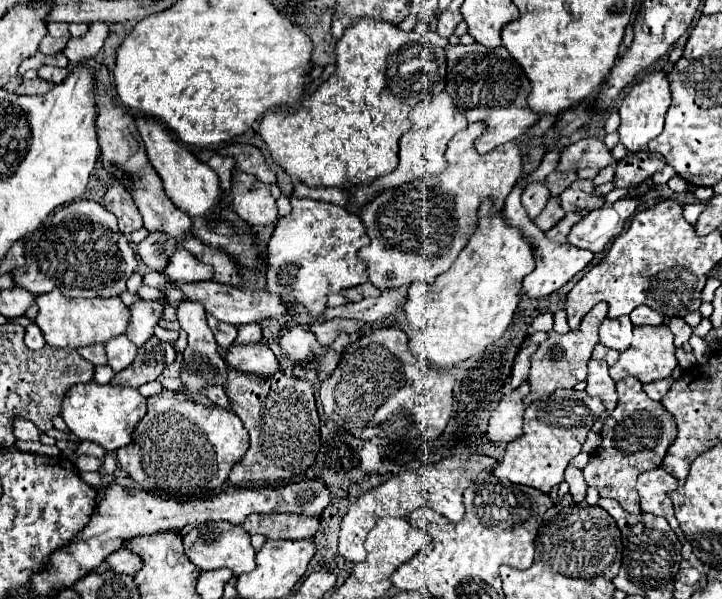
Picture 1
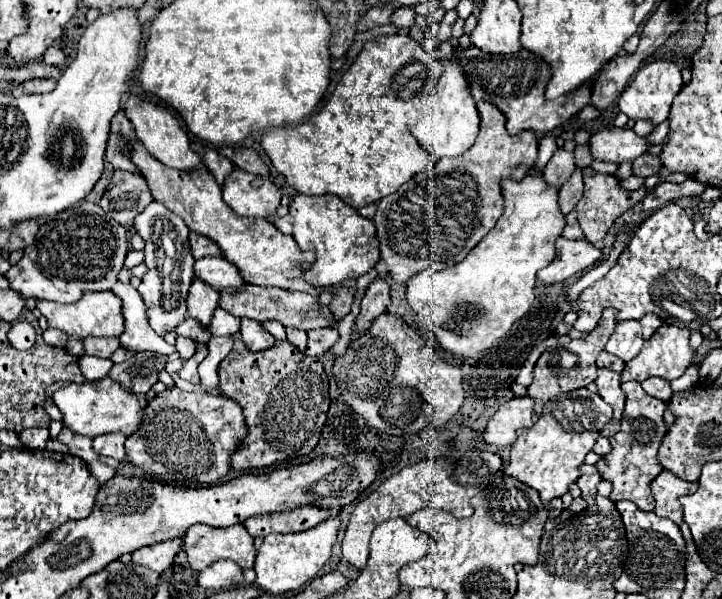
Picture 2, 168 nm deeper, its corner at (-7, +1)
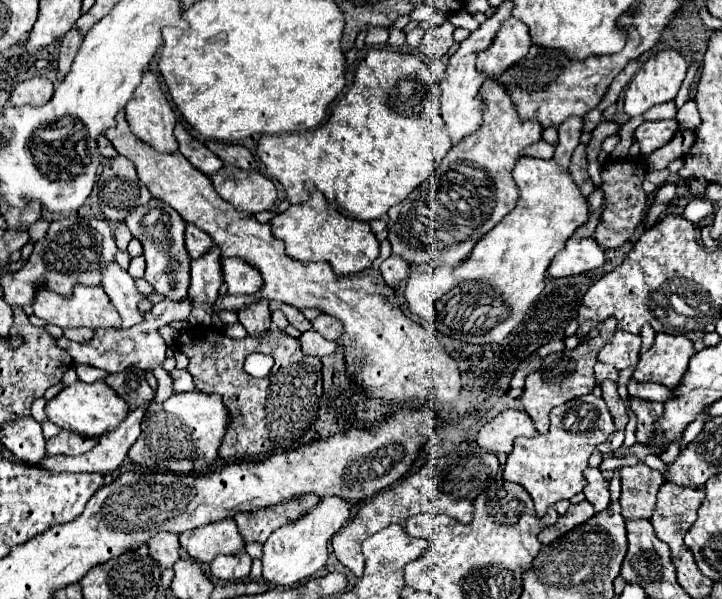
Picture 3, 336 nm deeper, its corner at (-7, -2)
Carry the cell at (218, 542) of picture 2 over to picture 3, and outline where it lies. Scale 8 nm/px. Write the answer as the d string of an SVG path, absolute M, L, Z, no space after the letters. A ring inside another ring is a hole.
M232 518L186 530L180 534L180 544L200 564L210 564L218 554L236 554L244 550L244 540Z

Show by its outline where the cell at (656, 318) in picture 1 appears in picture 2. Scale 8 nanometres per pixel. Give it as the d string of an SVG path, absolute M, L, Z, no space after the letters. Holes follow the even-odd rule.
M648 313L648 315L644 315L642 319L640 319L640 323L642 323L642 333L644 333L644 339L648 339L660 325L664 325L664 321L660 319L660 317L656 317L654 313Z

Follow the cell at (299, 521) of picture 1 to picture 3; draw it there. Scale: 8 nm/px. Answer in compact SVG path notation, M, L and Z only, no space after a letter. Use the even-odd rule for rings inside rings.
M316 494L296 496L292 500L286 500L284 504L274 504L272 508L260 508L256 512L238 512L234 516L234 522L244 542L264 544L276 528L304 516L308 508L318 504L318 500L320 498Z

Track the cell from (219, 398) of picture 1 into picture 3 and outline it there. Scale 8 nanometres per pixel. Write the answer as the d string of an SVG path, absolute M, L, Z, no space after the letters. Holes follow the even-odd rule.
M174 368L170 372L170 378L172 378L174 392L191 392L195 389L193 378L186 372L186 369Z

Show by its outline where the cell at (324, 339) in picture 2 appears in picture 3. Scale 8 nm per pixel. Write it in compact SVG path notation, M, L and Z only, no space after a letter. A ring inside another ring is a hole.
M308 330L304 334L300 334L300 346L302 346L302 352L308 354L308 356L328 356L336 350L336 342L332 340L326 340L322 338L318 332L314 330Z

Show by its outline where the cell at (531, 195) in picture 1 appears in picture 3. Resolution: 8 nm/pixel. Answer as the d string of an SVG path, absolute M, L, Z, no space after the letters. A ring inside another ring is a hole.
M572 116L572 120L566 120L558 128L558 146L554 152L554 160L564 168L568 168L570 156L572 156L574 148L580 144L582 126L584 126L584 120L580 116Z

